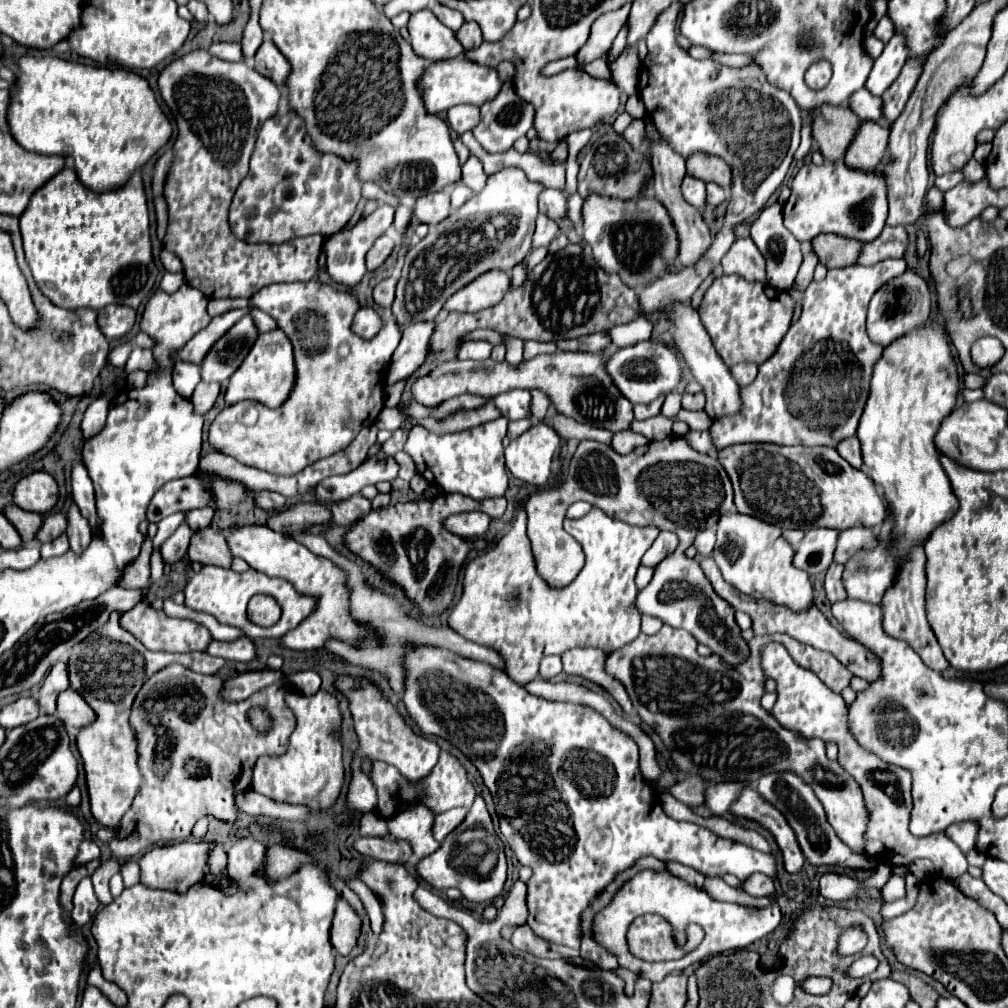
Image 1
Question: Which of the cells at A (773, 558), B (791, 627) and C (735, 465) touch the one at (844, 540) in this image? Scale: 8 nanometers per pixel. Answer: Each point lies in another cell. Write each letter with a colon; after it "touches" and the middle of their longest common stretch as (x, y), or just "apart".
A: apart
B: apart
C: touches (859, 525)

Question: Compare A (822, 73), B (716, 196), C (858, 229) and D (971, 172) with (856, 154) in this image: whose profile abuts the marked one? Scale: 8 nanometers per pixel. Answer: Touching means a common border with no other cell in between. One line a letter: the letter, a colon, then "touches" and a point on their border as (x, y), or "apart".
A: apart
B: apart
C: touches (860, 168)
D: apart

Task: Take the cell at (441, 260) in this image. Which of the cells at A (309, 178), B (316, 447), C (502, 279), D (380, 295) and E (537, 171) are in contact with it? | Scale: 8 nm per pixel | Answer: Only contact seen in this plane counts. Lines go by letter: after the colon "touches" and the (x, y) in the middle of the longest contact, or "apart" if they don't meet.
A: apart
B: touches (397, 323)
C: touches (473, 280)
D: touches (394, 293)
E: touches (523, 172)

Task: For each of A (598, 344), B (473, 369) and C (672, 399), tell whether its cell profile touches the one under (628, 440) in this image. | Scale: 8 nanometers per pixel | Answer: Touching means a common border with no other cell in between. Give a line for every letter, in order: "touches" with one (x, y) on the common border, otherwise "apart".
A: apart
B: touches (621, 430)
C: apart

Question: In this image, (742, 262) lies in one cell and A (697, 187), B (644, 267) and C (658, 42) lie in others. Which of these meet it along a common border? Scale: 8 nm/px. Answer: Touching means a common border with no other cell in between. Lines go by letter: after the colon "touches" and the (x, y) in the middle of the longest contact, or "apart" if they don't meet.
A: apart
B: apart
C: touches (725, 253)

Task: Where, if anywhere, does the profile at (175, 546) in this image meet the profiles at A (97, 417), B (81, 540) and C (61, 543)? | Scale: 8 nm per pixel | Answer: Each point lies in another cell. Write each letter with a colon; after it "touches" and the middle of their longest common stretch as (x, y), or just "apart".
A: apart
B: apart
C: apart

